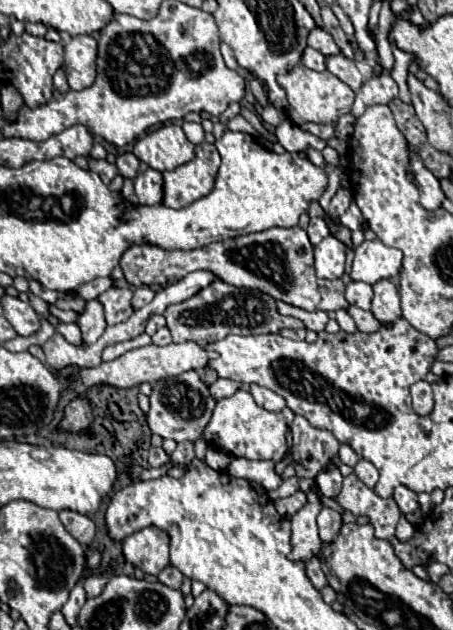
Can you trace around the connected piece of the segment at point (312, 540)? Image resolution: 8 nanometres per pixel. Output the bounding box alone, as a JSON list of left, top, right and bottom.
[289,484,323,562]

